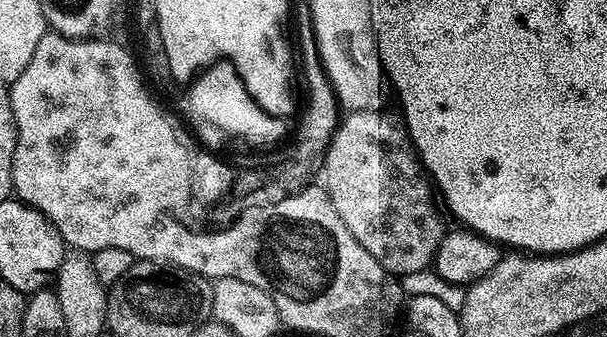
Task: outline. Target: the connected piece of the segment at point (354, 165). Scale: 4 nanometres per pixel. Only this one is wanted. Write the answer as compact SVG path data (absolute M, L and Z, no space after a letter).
M387 112L348 113L335 127L335 135L327 145L321 185L327 191L329 200L333 200L337 216L345 220L345 228L353 232L357 244L361 244L361 248L365 248L365 252L369 252L369 256L373 256L373 260L377 260L377 264L381 264L388 274L404 276L403 274L419 274L426 266L428 269L434 263L435 253L445 233L445 225L439 219L440 207L433 197L433 186L424 171L423 163L419 161L419 155L415 153L406 129L396 119L395 122Z

